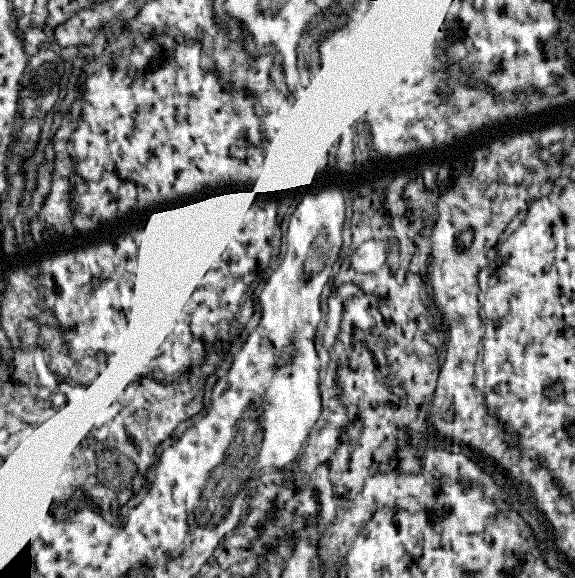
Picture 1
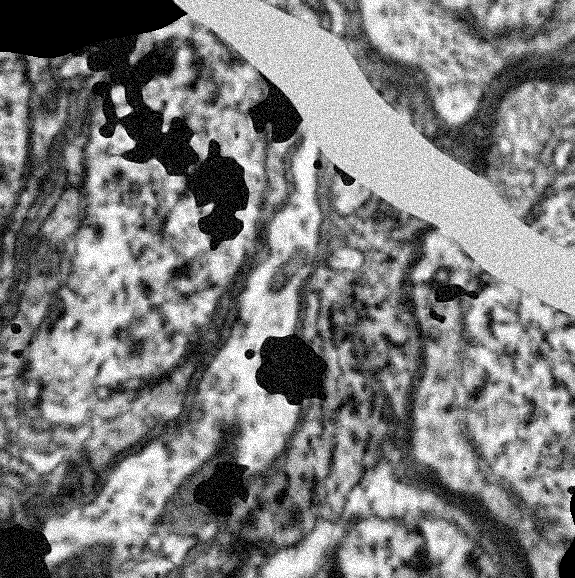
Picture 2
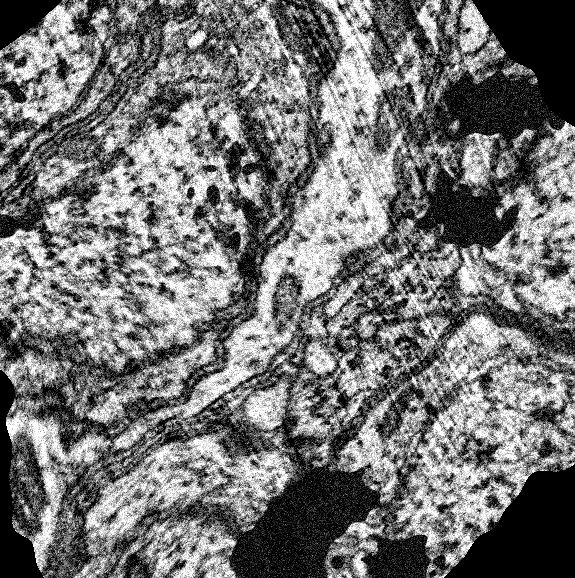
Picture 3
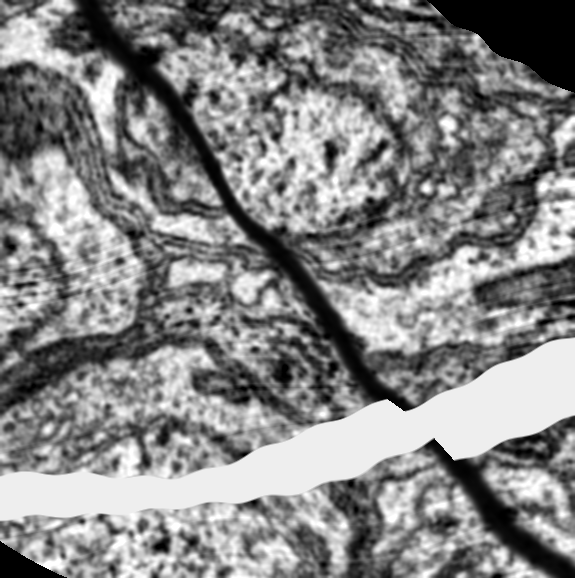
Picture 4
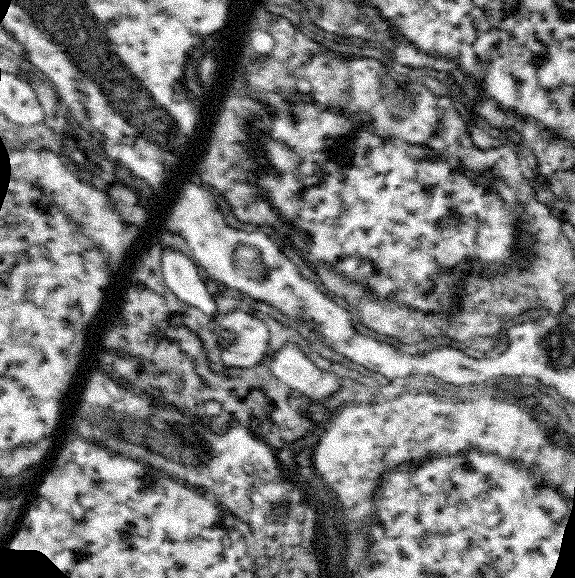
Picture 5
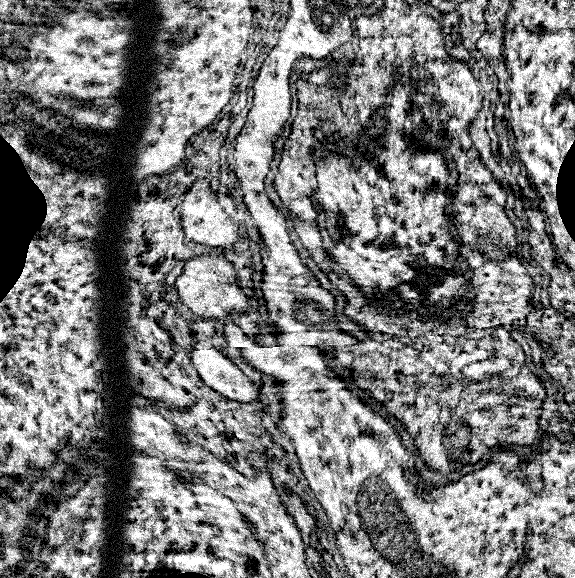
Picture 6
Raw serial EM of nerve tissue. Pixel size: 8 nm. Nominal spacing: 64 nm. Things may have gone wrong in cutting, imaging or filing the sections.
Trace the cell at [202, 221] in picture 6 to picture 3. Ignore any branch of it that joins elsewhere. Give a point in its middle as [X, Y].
[264, 411]

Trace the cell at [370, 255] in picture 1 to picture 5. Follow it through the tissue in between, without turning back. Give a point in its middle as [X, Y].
[248, 333]

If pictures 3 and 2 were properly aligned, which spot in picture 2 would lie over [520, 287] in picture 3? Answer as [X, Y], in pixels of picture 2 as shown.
[418, 519]

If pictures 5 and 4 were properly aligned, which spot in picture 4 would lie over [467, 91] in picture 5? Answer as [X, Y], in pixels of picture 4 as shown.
[309, 5]

